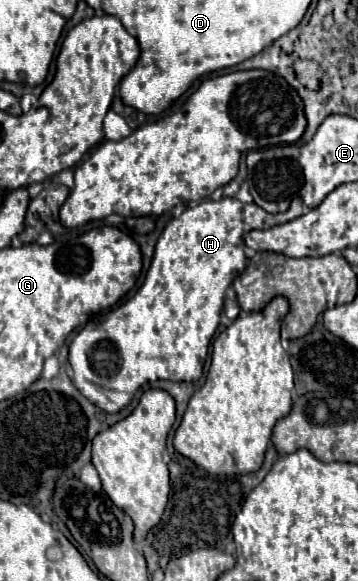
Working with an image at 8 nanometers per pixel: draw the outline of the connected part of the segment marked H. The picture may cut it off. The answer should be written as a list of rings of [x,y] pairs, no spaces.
[[[222,197],[220,201],[202,201],[196,207],[186,209],[180,217],[172,219],[156,243],[152,265],[146,273],[144,285],[132,299],[88,321],[70,343],[68,361],[72,365],[72,381],[84,397],[96,407],[116,413],[124,409],[140,385],[156,379],[170,381],[198,381],[212,337],[220,323],[224,291],[232,285],[234,277],[246,267],[244,235],[252,229],[268,229],[272,225],[288,223],[302,215],[302,199],[296,197],[286,213],[266,213],[256,203],[244,205],[234,197]]]

